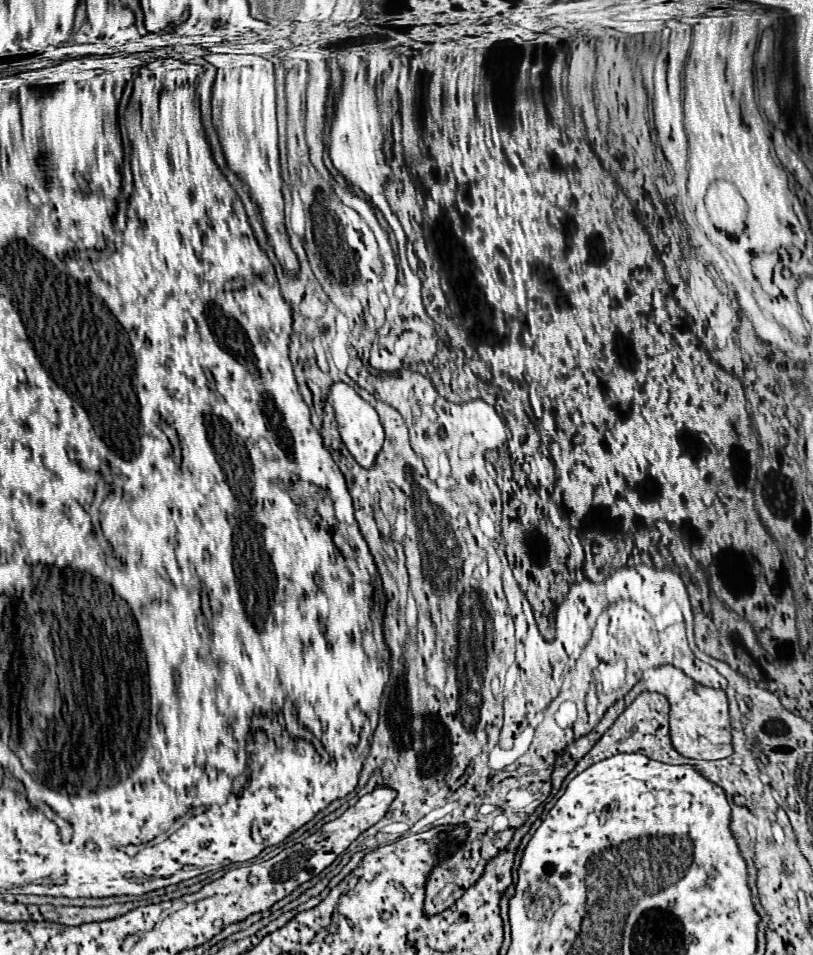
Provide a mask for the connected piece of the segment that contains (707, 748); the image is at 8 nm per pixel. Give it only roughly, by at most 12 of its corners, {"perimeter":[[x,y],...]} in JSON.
{"perimeter":[[674,665],[652,669],[642,689],[670,701],[674,749],[688,759],[732,755],[728,699]]}

